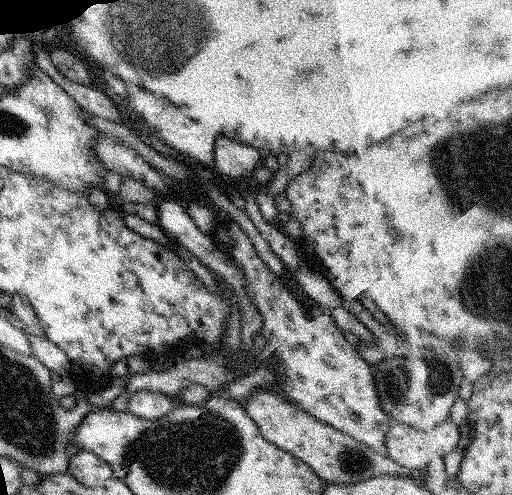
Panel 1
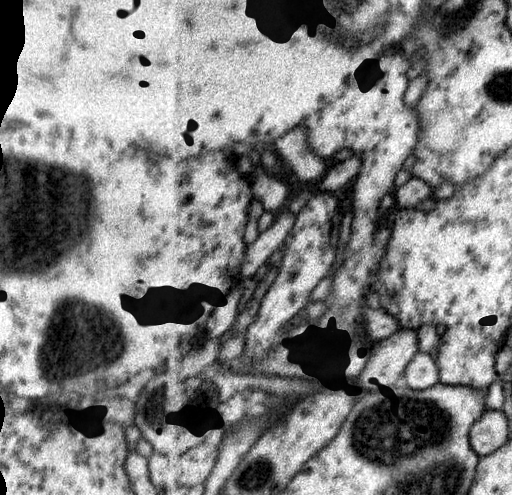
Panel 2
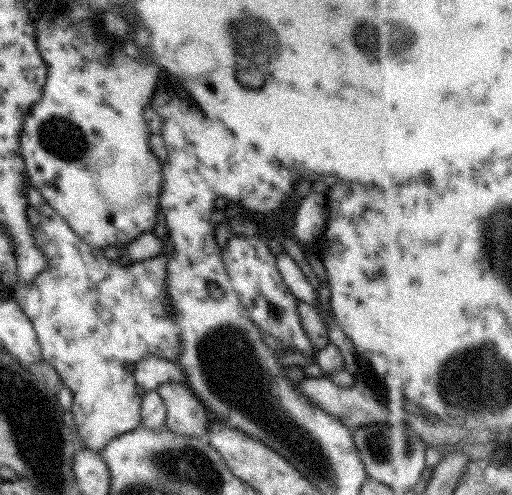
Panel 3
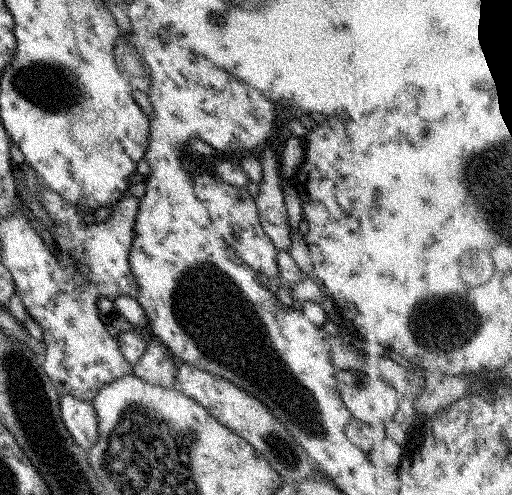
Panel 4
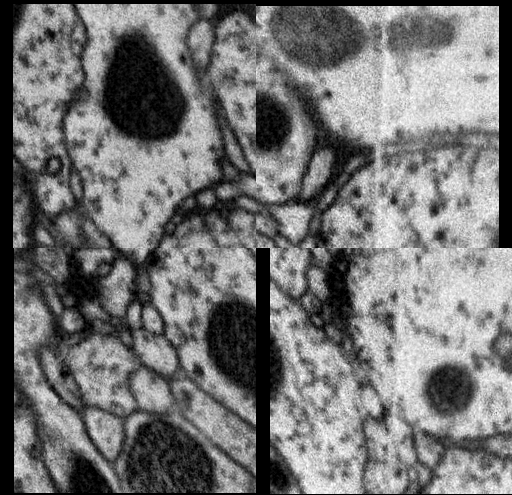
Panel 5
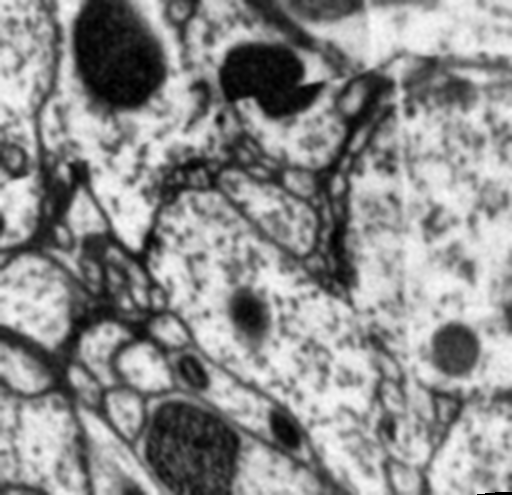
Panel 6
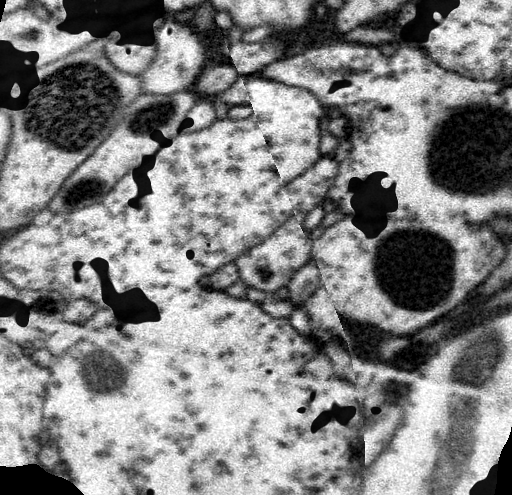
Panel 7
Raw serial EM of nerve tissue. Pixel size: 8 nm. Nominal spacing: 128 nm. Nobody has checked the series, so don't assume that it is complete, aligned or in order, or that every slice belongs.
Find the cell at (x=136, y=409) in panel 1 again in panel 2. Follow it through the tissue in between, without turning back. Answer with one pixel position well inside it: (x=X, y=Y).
(x=421, y=372)

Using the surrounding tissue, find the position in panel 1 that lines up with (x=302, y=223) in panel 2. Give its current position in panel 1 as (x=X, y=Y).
(x=244, y=229)

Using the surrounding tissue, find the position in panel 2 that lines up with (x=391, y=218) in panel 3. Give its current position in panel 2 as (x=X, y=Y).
(x=171, y=181)

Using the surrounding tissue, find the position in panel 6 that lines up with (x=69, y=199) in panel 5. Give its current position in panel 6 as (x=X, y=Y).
(x=68, y=177)

